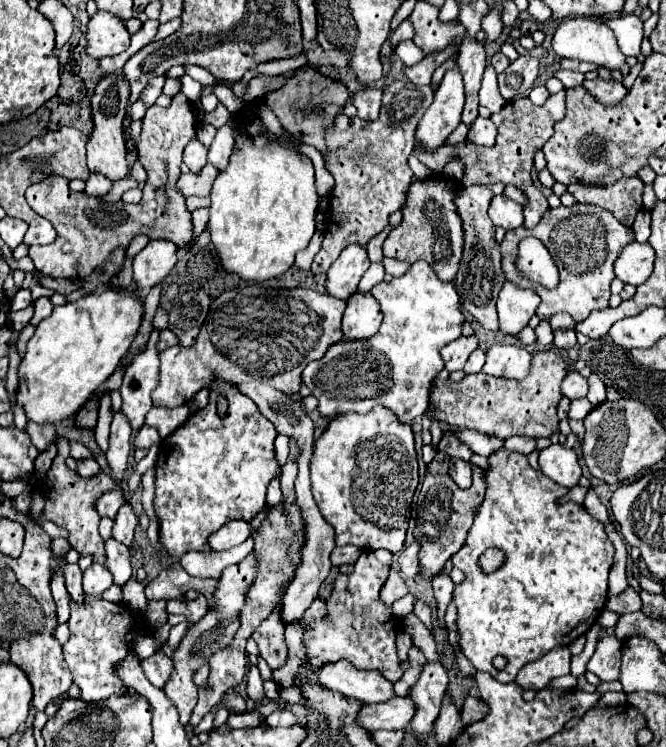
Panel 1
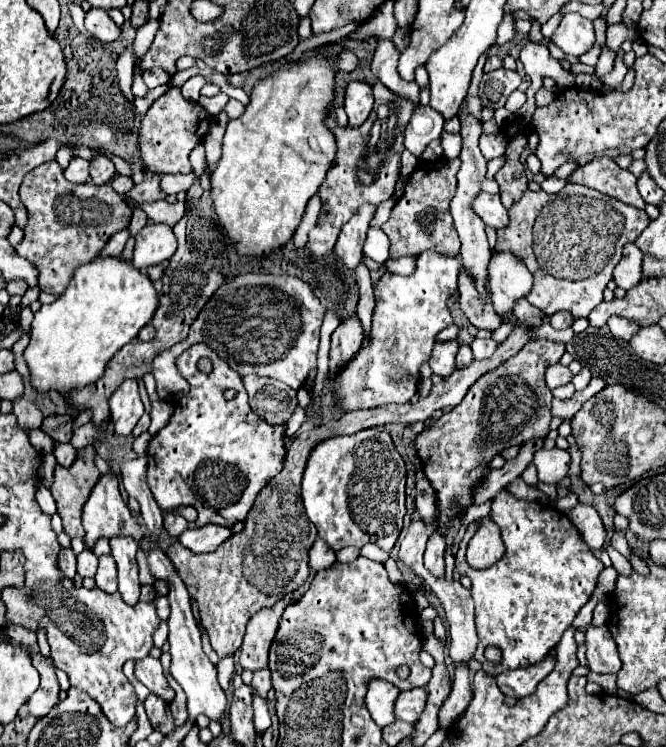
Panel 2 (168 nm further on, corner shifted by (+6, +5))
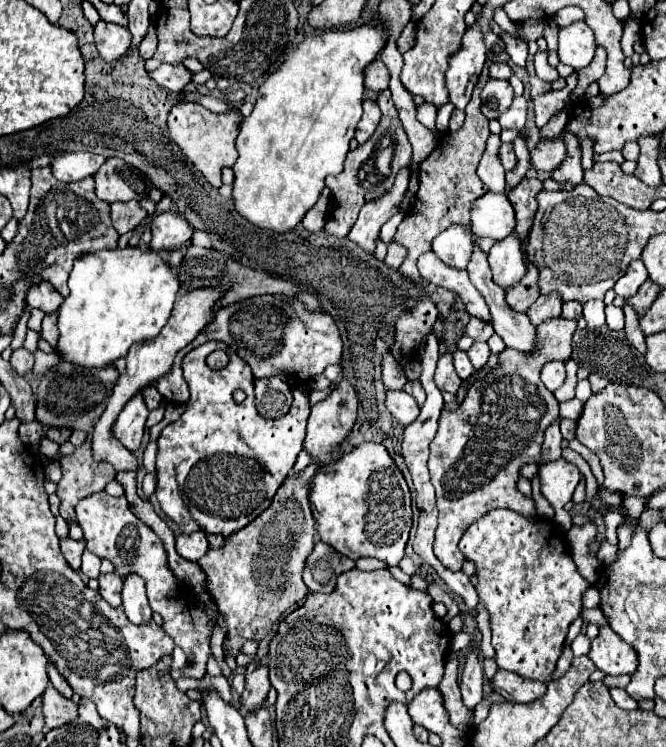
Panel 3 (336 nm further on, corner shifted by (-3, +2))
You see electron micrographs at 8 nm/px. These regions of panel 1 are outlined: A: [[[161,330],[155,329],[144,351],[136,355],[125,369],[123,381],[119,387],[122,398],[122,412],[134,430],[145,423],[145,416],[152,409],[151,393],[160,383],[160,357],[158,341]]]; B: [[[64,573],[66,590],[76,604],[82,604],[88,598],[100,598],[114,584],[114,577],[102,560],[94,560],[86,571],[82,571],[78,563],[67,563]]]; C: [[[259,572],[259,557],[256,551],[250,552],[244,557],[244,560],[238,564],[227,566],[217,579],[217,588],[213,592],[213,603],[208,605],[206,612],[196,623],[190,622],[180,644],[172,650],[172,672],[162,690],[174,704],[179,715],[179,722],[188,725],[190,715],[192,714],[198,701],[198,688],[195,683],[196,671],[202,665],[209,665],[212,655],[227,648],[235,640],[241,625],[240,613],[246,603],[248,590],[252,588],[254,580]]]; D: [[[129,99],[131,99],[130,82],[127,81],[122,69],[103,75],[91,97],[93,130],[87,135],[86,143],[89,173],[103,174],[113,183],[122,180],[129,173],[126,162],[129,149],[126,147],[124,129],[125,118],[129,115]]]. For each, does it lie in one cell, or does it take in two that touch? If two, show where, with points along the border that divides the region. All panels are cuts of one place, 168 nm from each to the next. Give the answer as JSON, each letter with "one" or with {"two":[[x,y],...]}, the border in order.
{"A":"one","B":{"two":[[83,571],[82,589],[87,598]]},"C":"one","D":"one"}

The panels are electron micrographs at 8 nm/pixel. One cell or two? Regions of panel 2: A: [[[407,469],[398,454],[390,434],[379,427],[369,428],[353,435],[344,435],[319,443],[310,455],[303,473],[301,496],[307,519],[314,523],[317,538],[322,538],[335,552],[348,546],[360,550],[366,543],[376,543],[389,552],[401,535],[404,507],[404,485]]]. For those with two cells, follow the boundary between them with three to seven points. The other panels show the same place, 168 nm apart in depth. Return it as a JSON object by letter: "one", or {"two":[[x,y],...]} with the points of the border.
{"A":"one"}

